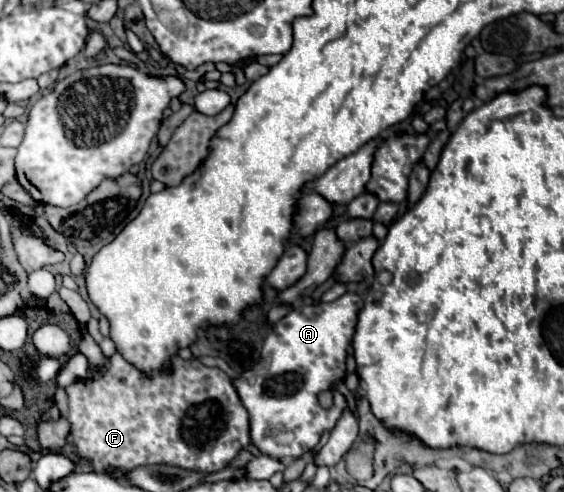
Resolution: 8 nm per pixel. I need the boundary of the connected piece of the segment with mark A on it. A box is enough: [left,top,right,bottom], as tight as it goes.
[232,293,362,461]

